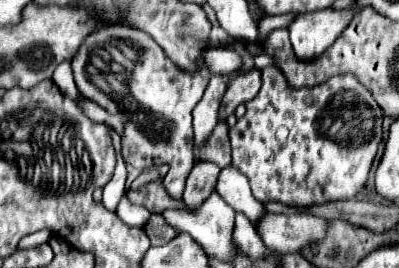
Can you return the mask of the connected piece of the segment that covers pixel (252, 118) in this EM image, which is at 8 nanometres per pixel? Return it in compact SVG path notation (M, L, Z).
M275 65L261 69L261 91L247 105L245 117L229 131L233 167L237 167L251 185L257 201L279 201L283 205L313 205L337 199L353 199L365 185L377 147L383 139L383 111L371 93L353 77L337 75L315 87L295 89Z

